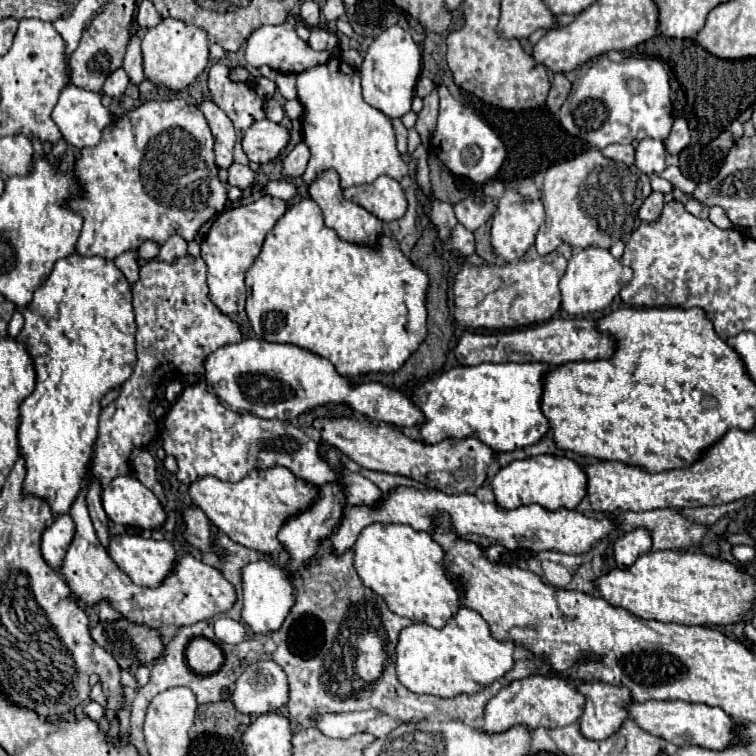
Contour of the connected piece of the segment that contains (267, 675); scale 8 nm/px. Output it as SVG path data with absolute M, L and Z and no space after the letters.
M274 661L250 665L236 681L232 703L236 711L246 715L264 715L284 707L288 701L286 675Z

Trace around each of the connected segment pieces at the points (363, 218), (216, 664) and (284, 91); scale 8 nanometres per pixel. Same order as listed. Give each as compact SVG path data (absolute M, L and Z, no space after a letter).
M326 169L326 171L320 171L316 175L316 179L308 185L308 193L310 197L320 205L322 213L324 213L324 223L334 229L344 241L350 241L350 243L374 243L378 239L378 235L382 233L382 223L372 215L368 213L364 207L356 205L354 201L348 201L344 199L342 195L342 187L340 187L340 179L338 179L338 173L334 169Z
M196 637L186 647L186 661L194 673L212 675L222 667L224 653L218 643L206 637Z
M278 73L274 83L276 83L276 87L284 99L296 99L296 77L294 75Z

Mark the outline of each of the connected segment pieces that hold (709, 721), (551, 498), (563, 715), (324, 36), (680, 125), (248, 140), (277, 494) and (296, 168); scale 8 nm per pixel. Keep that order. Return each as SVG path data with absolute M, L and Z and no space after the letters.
M646 701L626 703L628 715L654 737L662 737L674 745L698 745L704 749L726 749L732 739L734 721L720 707L708 707L704 703L686 703L686 701Z
M538 455L522 461L512 461L510 465L502 467L492 477L492 489L496 495L496 503L502 509L518 509L532 503L538 503L548 511L558 511L562 507L576 509L586 495L586 475L572 459Z
M532 675L524 677L520 681L512 681L508 687L502 687L496 697L492 697L484 707L484 717L480 731L482 733L504 733L516 725L524 725L528 731L546 727L556 729L570 725L580 719L584 707L584 697L576 691L574 685L568 683L568 679L562 677L542 677Z
M312 27L310 29L310 39L308 39L308 45L316 51L322 51L322 49L332 49L338 45L338 39L334 33L330 33L328 29L324 27Z
M676 119L672 125L672 131L670 131L670 137L664 141L664 145L670 155L680 155L690 145L690 140L691 130L686 119Z
M268 119L256 121L244 131L242 147L250 161L258 165L274 163L290 143L290 131L282 123L272 123Z
M268 467L252 469L238 483L222 483L220 479L206 475L190 483L190 497L232 541L268 555L276 555L282 551L276 537L280 525L292 517L292 513L306 509L316 499L316 489L310 483L294 477L284 467Z
M300 141L288 155L286 159L282 161L284 163L284 175L290 177L290 179L296 179L300 177L304 171L306 171L306 165L308 165L308 159L310 159L310 149L304 141Z

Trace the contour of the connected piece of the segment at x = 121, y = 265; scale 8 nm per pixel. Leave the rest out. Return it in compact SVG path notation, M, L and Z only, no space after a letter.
M132 249L132 251L128 251L128 253L122 253L120 257L114 259L114 263L116 263L116 267L126 275L126 279L128 279L130 283L136 281L138 271L140 271L140 265L138 265L138 251L136 251L136 249Z

